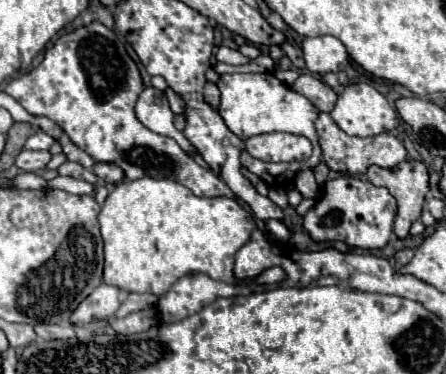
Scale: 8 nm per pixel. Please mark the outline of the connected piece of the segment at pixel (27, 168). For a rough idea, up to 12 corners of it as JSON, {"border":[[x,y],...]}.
{"border":[[22,150],[16,166],[24,172],[40,172],[52,154]]}

